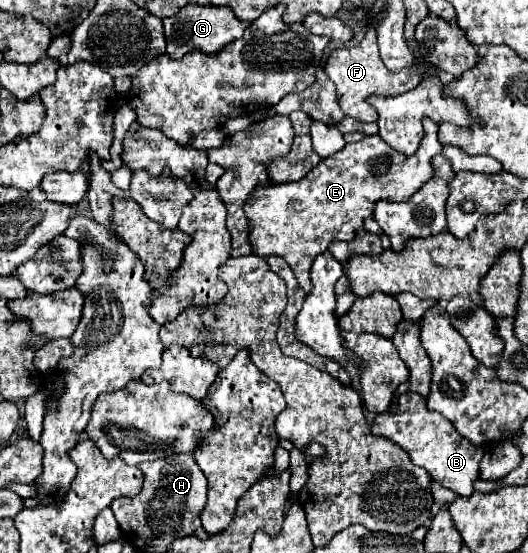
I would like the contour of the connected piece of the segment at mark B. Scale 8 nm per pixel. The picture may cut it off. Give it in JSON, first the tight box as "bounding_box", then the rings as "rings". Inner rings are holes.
{"bounding_box":[371,391,483,497],"rings":[[[411,391],[401,393],[397,397],[397,409],[375,415],[371,431],[375,435],[395,441],[401,449],[409,453],[415,465],[425,467],[435,481],[439,481],[443,487],[447,487],[455,495],[469,497],[475,491],[473,483],[479,477],[483,447],[471,445],[465,437],[459,437],[451,421],[447,421],[445,417],[439,417],[439,413],[431,413],[427,409],[427,401],[419,393],[411,393]]]}

